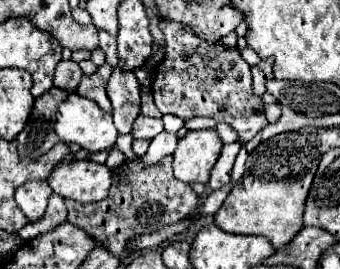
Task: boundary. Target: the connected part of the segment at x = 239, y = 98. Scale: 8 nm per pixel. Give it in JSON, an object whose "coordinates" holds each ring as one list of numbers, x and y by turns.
{"coordinates":[[161,20,159,28,165,36,165,58,155,68,153,98,163,114,191,120,195,116,209,116,217,122,227,122,239,136,239,142,249,142,259,130,267,126,263,102,253,94,249,64,241,58,237,46,225,48,221,40,201,40,193,28,173,20]]}

